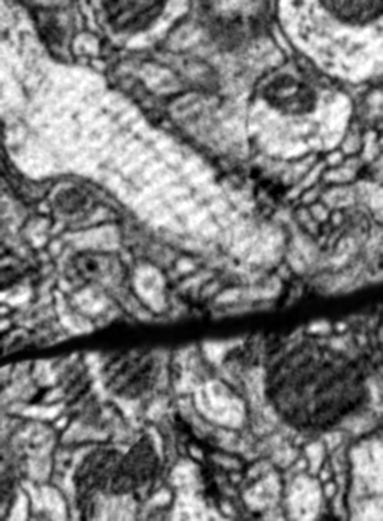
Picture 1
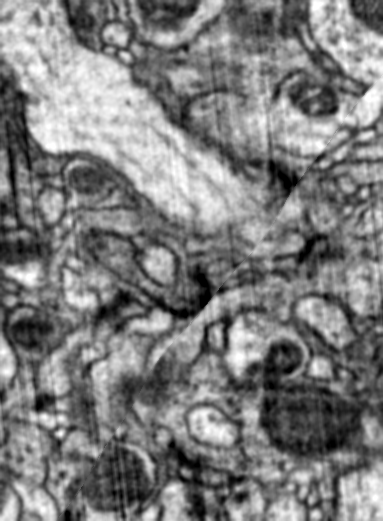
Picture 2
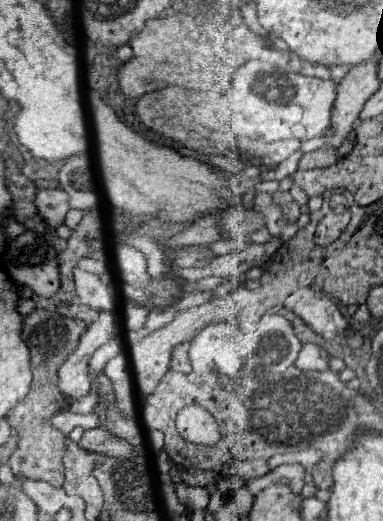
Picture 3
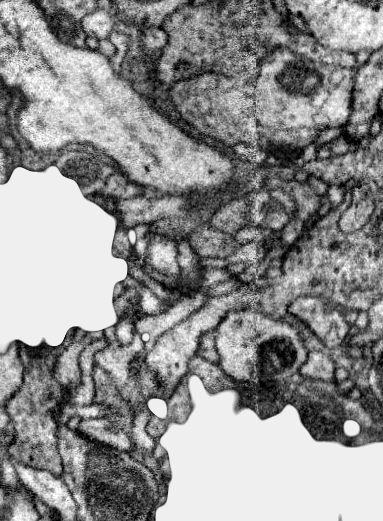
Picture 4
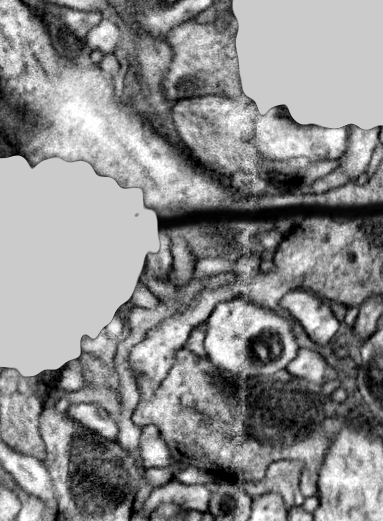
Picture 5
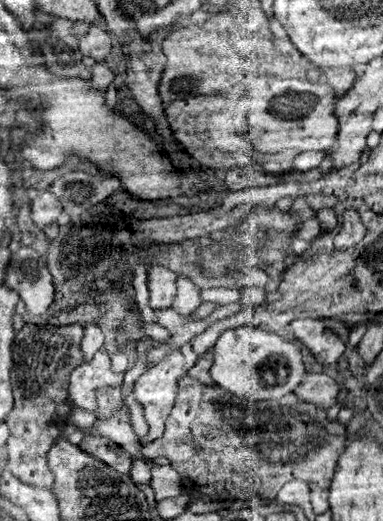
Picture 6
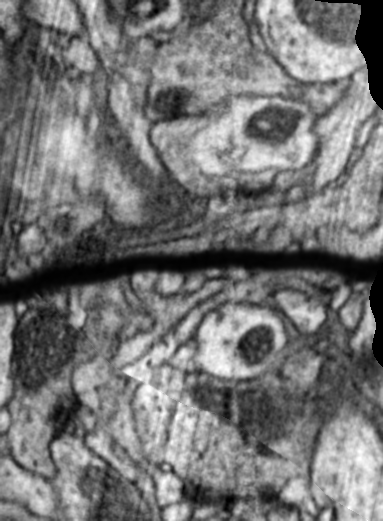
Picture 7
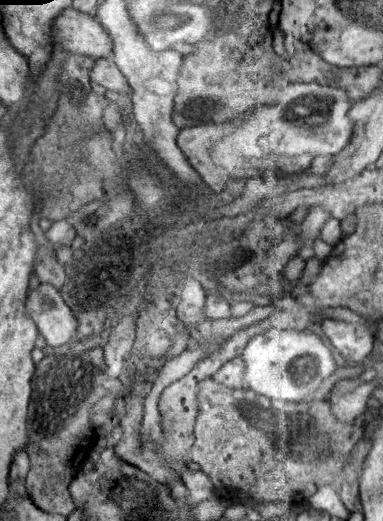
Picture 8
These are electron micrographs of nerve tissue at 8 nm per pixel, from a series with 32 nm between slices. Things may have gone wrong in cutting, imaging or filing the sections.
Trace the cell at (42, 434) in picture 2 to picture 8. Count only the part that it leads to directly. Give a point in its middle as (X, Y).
(67, 389)

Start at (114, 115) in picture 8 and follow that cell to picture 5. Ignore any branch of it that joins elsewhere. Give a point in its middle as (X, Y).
(109, 64)

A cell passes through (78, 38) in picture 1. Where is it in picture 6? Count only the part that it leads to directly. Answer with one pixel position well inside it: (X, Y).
(97, 44)

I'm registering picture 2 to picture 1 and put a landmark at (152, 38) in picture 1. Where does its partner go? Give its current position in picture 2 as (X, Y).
(181, 38)

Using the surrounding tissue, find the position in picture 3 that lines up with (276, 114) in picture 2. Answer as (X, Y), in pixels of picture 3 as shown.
(236, 103)

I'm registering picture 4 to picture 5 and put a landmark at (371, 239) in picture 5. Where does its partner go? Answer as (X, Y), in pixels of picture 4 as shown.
(379, 246)

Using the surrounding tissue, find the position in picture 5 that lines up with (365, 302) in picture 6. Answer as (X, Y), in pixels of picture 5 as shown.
(361, 279)

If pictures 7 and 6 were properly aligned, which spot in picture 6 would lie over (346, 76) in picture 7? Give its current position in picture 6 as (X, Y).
(364, 61)

